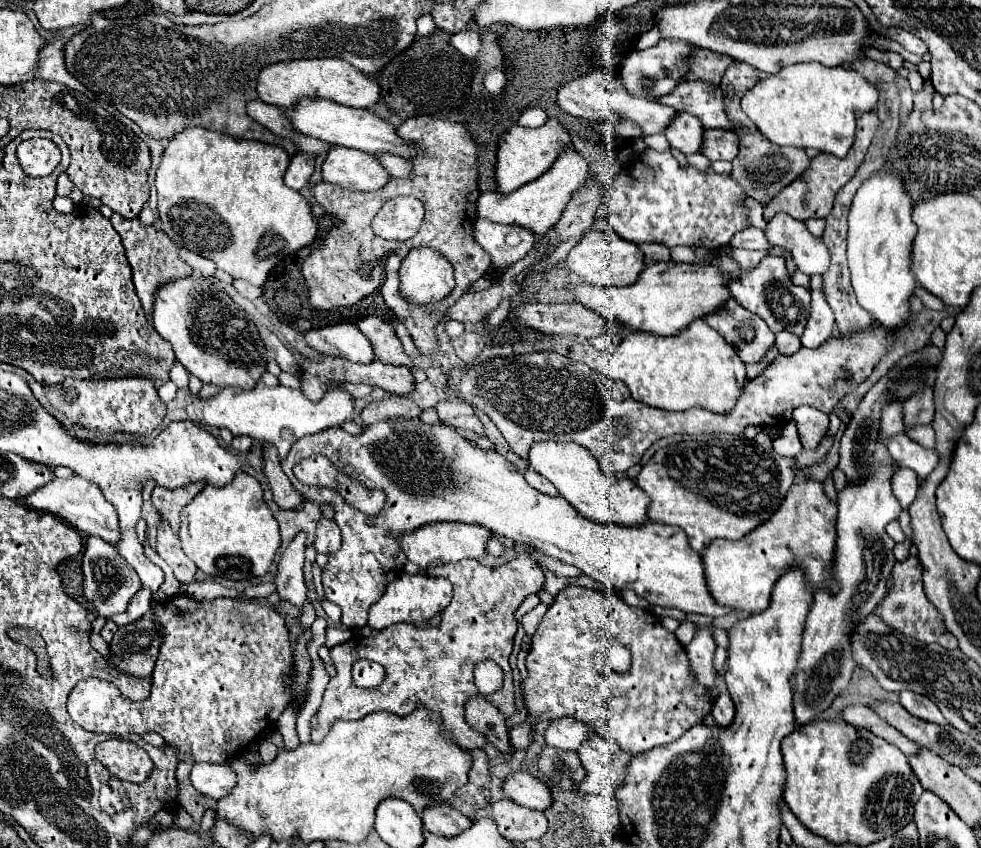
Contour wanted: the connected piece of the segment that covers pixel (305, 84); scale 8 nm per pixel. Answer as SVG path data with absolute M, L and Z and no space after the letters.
M315 58L315 60L277 62L261 68L261 72L257 74L257 96L259 100L279 108L293 106L301 96L327 98L351 108L369 108L379 100L379 86L371 78L349 66L345 60Z

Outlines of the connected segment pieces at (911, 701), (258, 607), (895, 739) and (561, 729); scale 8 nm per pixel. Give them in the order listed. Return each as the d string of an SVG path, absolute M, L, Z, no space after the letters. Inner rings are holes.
M901 692L899 694L899 702L901 706L915 718L925 720L925 722L935 722L939 726L943 726L945 730L951 730L953 726L943 718L941 710L937 708L935 702L931 702L929 698L921 696L921 694L913 694L913 692Z
M175 596L167 606L157 604L155 622L163 632L159 660L153 670L151 696L143 702L129 702L118 688L105 680L81 680L67 700L69 716L89 732L105 734L145 734L157 732L169 746L175 746L179 762L209 762L225 764L237 752L245 754L249 746L259 740L267 728L271 730L281 712L295 700L291 678L295 672L293 644L285 618L271 606L249 600L215 598L195 600L189 596Z
M847 706L841 710L841 720L857 726L857 728L867 728L869 732L873 732L875 736L885 738L887 742L895 744L901 748L901 752L911 754L913 750L917 750L917 746L913 742L909 742L899 730L895 730L893 726L889 726L887 722L883 722L881 718L877 718L877 714L873 714L873 710L869 710L867 706Z
M557 718L545 728L543 738L547 746L561 750L577 750L589 734L591 730L585 728L583 722L577 722L573 718Z

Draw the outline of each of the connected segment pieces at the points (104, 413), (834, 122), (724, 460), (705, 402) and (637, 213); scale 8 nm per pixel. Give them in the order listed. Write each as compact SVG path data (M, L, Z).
M65 378L59 384L45 386L47 400L69 416L81 428L99 434L133 434L147 436L161 426L165 418L165 404L159 400L153 382L147 378L119 378L119 380L75 380Z
M809 62L785 66L777 74L761 78L751 90L747 90L741 108L773 144L817 148L821 152L845 156L855 140L857 114L873 110L877 98L877 88L855 70L845 66L827 68Z
M761 430L753 440L743 434L699 434L679 446L659 448L635 478L635 484L651 498L647 518L685 530L695 552L715 538L743 538L779 508L793 484L795 460L779 456L771 442L769 430Z
M705 320L691 322L673 338L629 332L623 342L611 350L605 374L623 380L637 402L661 410L701 406L711 412L727 412L735 406L747 380L745 364L733 346L729 346L717 330L707 326Z
M647 150L641 154L633 166L629 166L629 174L623 176L623 170L617 174L611 190L603 196L603 202L609 206L609 224L611 228L629 242L663 242L669 248L673 246L701 246L707 250L717 250L729 244L731 236L743 228L749 228L747 212L739 206L739 198L743 196L743 188L733 182L731 176L715 174L709 170L707 174L697 172L693 166L681 168L671 152L655 152Z

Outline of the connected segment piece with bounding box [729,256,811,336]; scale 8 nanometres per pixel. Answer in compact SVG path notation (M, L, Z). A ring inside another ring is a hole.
M765 256L761 264L751 270L741 270L735 280L729 282L729 290L733 298L747 310L761 316L773 332L789 330L797 336L803 334L807 322L807 308L809 308L809 290L795 286L791 282L791 274L787 272L785 260L779 256Z

